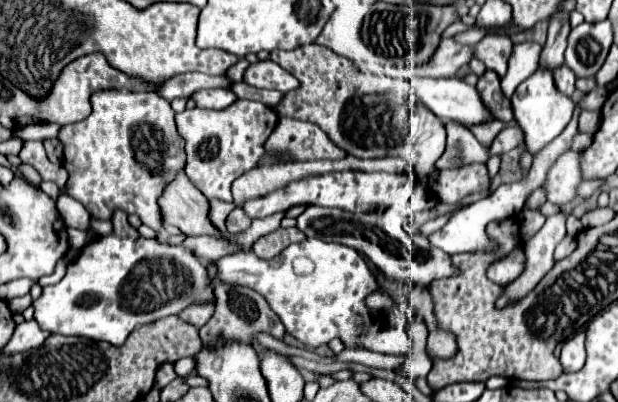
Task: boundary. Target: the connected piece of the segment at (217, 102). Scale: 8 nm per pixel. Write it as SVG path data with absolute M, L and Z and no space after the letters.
M212 88L212 90L198 90L192 100L196 102L198 108L214 108L222 110L230 106L230 102L236 100L236 96L228 88Z

